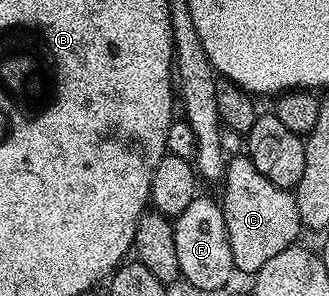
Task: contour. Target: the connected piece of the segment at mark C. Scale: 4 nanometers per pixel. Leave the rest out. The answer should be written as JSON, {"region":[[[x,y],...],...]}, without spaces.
{"region":[[[240,153],[227,160],[224,177],[224,220],[226,233],[230,241],[232,265],[248,277],[255,276],[257,271],[270,261],[270,257],[282,253],[282,249],[293,246],[302,232],[300,214],[296,204],[296,196],[292,191],[283,191],[278,185],[270,185],[258,169],[254,169],[247,154]]]}

